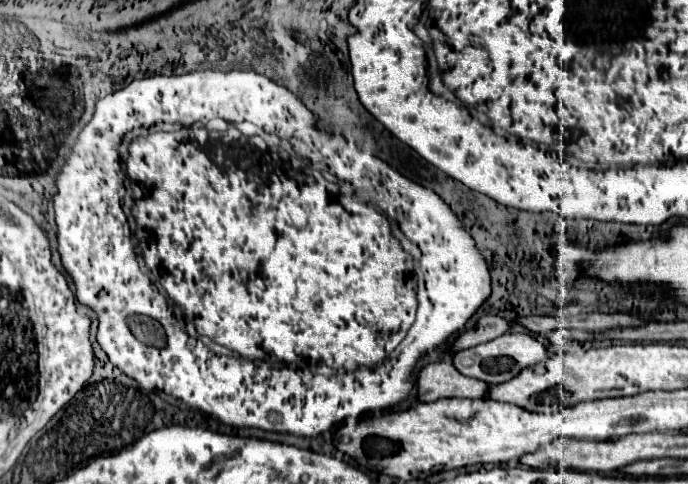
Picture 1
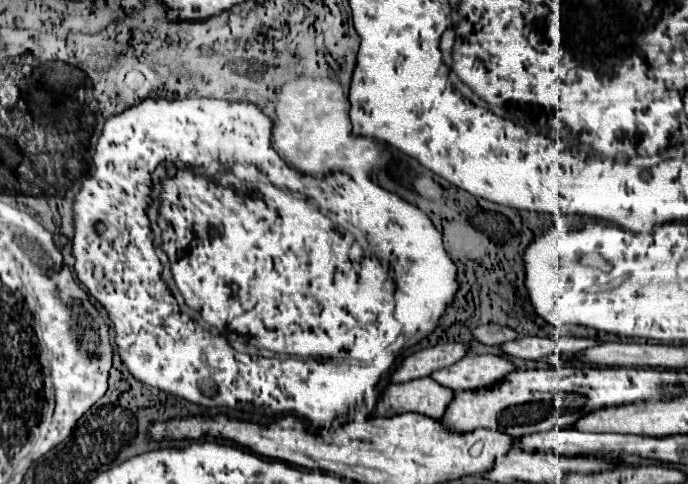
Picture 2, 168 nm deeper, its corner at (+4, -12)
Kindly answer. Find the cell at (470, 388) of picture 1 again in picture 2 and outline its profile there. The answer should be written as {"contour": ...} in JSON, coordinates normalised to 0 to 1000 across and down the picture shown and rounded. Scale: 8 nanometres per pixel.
{"contour":[[[608,781],[590,793],[567,793],[547,847],[552,860],[576,860],[587,851],[610,851],[628,864],[642,864],[642,851],[660,826],[660,810],[628,781]]]}

